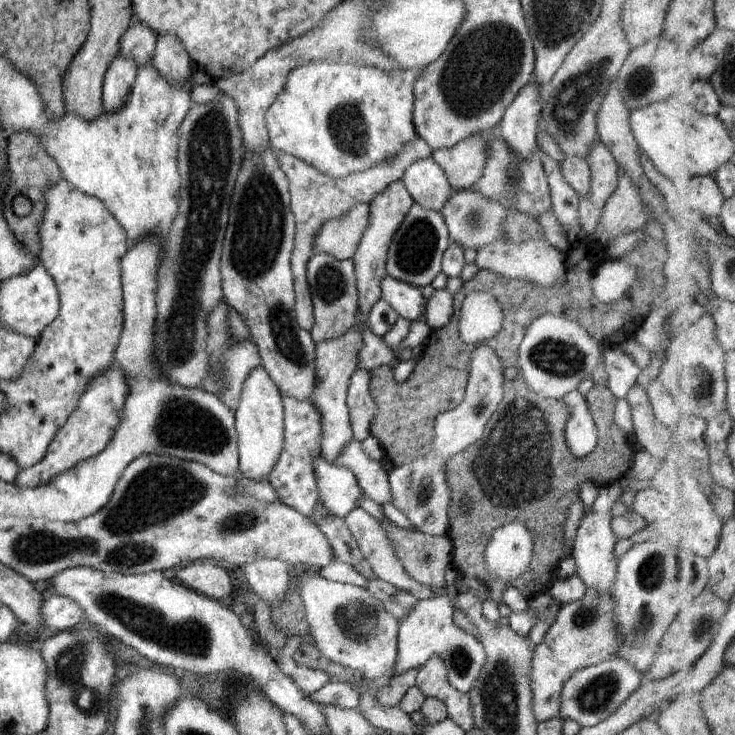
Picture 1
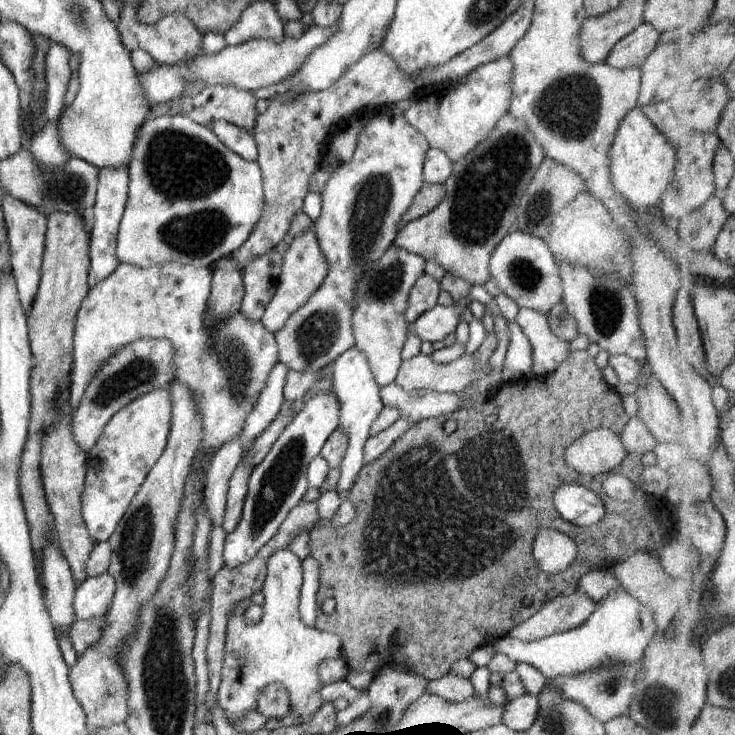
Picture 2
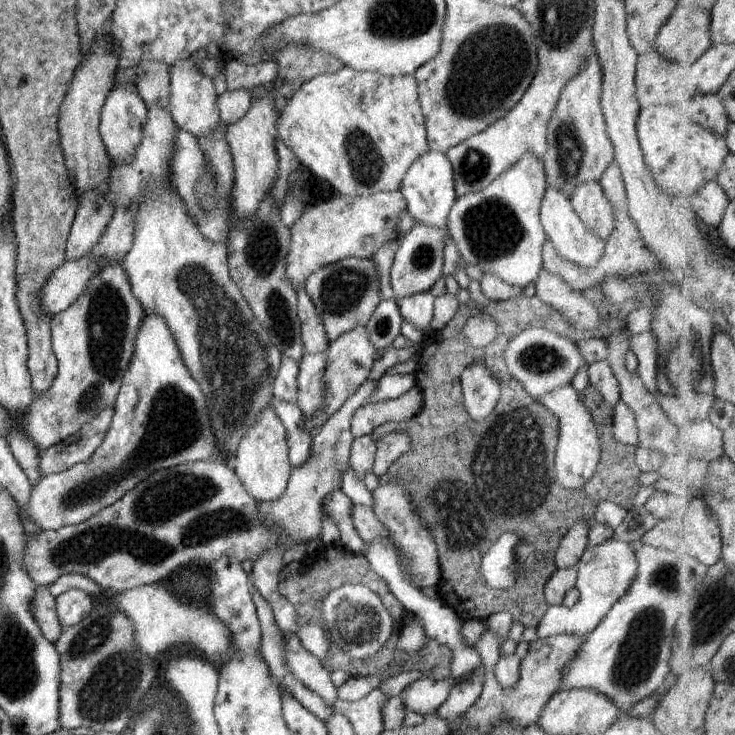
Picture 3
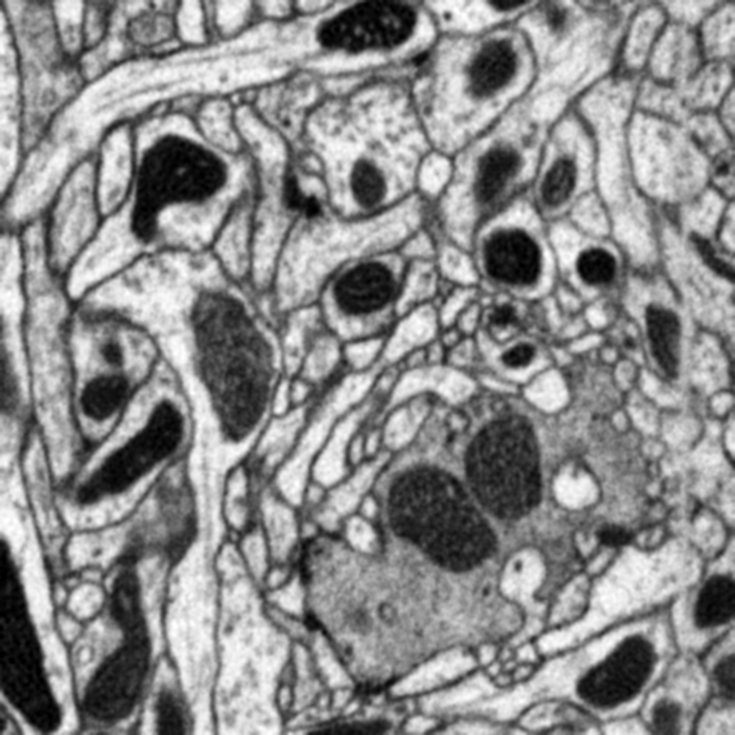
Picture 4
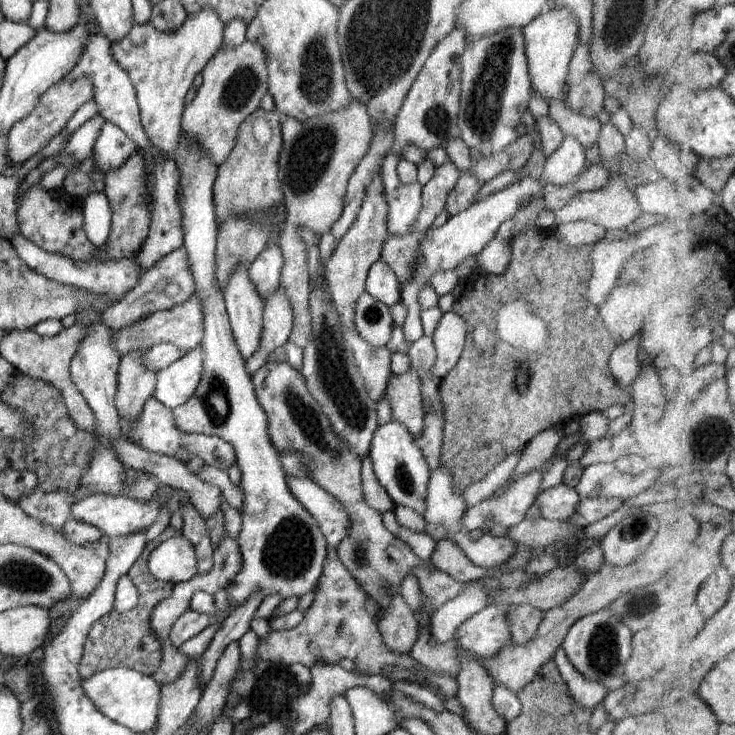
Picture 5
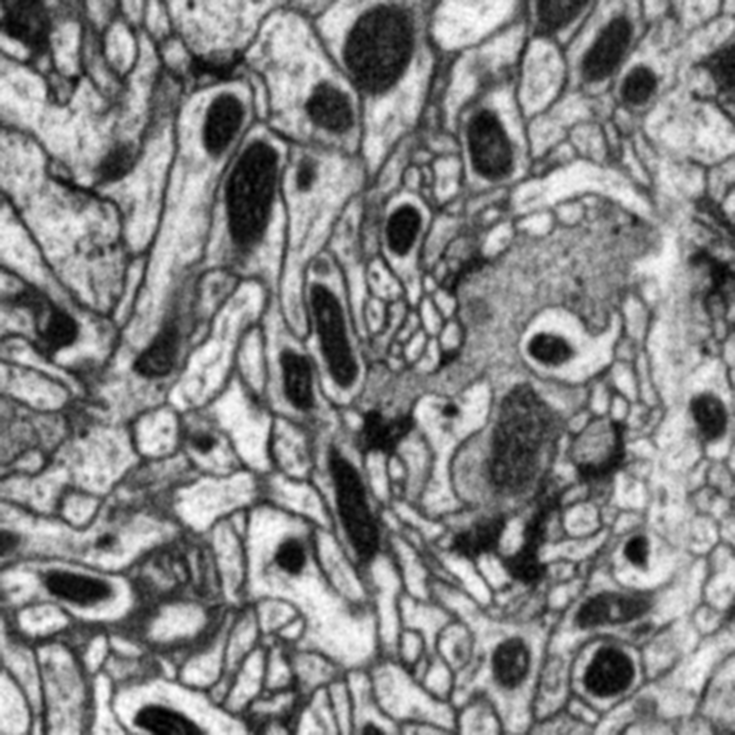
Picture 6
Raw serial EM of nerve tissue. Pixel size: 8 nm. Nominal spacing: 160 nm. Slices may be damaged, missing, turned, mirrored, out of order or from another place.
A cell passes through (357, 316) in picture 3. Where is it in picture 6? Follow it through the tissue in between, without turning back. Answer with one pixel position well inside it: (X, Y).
(332, 342)

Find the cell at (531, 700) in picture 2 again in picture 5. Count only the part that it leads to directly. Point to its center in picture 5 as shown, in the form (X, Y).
(598, 646)

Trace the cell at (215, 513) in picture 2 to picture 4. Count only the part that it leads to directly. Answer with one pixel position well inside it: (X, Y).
(238, 516)

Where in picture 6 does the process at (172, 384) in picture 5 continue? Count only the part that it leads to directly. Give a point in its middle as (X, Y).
(209, 366)

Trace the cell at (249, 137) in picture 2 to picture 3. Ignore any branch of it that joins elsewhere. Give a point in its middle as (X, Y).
(193, 103)

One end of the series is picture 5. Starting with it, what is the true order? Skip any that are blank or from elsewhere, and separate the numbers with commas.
5, 6, 1, 3, 4, 2

